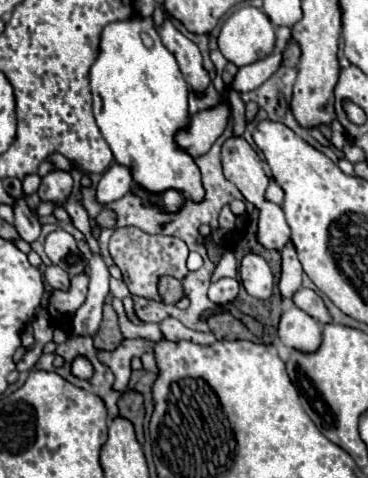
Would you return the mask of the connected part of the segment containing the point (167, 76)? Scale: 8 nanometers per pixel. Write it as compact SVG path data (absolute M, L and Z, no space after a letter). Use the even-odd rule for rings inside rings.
M133 18L127 22L113 22L105 26L101 36L101 52L91 66L89 72L91 92L93 92L93 114L97 126L109 144L113 158L117 164L127 166L131 170L131 178L137 186L141 186L149 194L163 194L165 190L177 190L191 198L193 202L203 202L205 188L201 182L201 170L195 158L189 152L183 152L175 142L175 134L189 126L189 110L187 96L189 86L181 76L175 56L161 44L161 38L149 18ZM147 32L153 38L153 46L147 48L141 40L141 34Z

